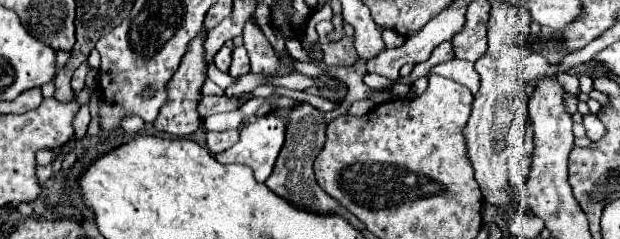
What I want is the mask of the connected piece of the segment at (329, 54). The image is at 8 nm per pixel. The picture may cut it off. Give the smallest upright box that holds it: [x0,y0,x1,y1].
[316,22,358,66]

